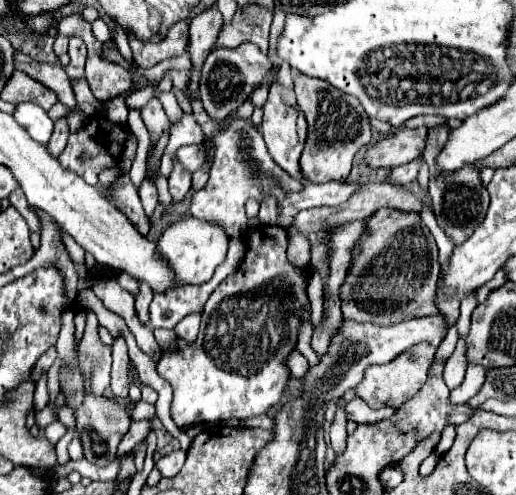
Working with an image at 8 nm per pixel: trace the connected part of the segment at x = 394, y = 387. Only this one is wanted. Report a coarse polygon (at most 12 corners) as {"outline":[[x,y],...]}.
{"outline":[[416,344],[370,366],[354,394],[400,408],[426,382],[436,348]]}

